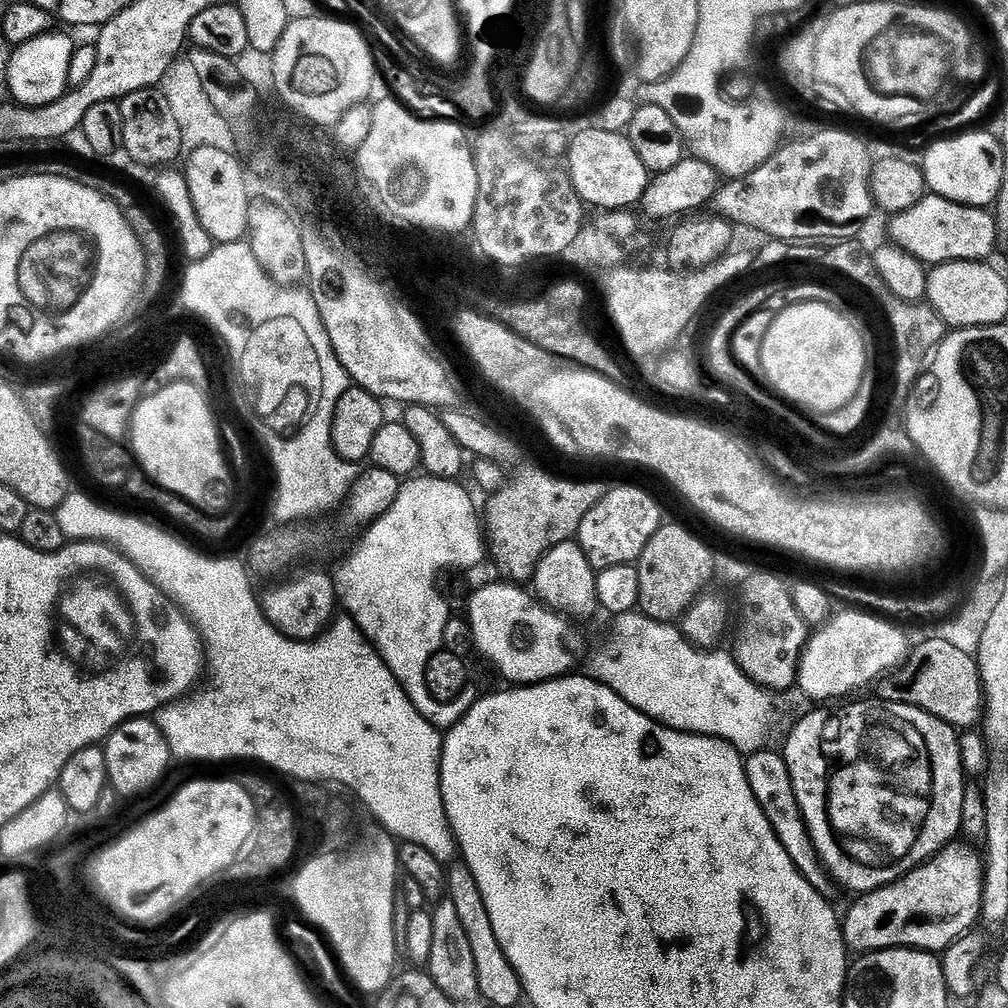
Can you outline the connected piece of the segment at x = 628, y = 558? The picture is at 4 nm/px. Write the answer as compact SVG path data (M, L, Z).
M616 488L605 491L604 497L598 501L582 518L578 543L586 554L590 566L597 572L610 566L636 564L646 550L650 538L662 527L660 520L660 504L648 492L640 488Z

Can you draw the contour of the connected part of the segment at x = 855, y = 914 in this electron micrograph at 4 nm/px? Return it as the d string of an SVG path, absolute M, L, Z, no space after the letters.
M944 848L921 868L894 884L859 897L848 913L843 913L844 942L849 953L883 952L885 948L915 948L943 953L961 936L971 933L980 920L984 865L968 848Z

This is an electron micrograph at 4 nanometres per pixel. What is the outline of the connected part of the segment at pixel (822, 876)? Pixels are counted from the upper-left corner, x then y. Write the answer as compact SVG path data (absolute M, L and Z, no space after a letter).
M772 751L754 752L747 757L746 767L750 790L754 790L754 798L762 806L778 842L782 842L786 854L790 854L794 866L820 892L831 893L830 890L834 888L834 884L824 865L821 864L820 855L816 853L812 836L808 833L808 823L805 822L802 810L798 806L798 798L794 794L794 782L790 778L788 764L779 751Z

